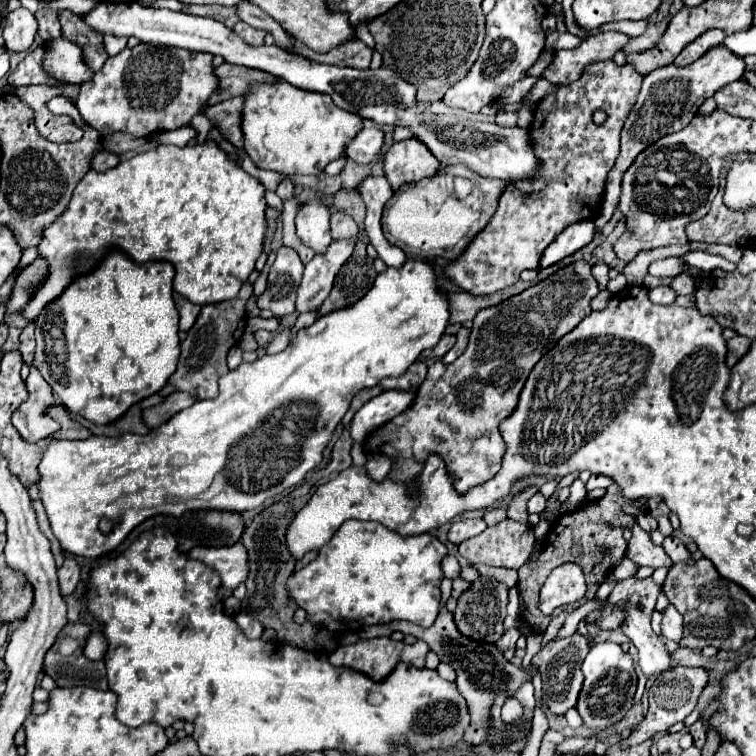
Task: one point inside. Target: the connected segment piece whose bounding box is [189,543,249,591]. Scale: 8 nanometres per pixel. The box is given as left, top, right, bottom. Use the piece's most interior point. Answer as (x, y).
(232, 563)

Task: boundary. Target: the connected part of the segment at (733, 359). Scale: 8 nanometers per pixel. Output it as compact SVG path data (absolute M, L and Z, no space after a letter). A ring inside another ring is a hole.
M735 335L727 341L727 365L733 367L749 349L751 341L749 339L743 339L741 335Z

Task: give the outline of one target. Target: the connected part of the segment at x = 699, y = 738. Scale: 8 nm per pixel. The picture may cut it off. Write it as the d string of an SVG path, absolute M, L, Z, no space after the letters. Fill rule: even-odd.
M701 720L696 721L688 730L693 737L693 745L698 748L703 748L706 741L707 723Z

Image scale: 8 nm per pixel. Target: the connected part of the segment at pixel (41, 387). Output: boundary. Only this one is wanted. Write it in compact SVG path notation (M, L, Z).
M33 367L25 381L25 387L29 397L13 413L13 425L25 441L41 441L61 429L57 421L47 417L47 409L57 405L57 399L53 397L47 381Z

